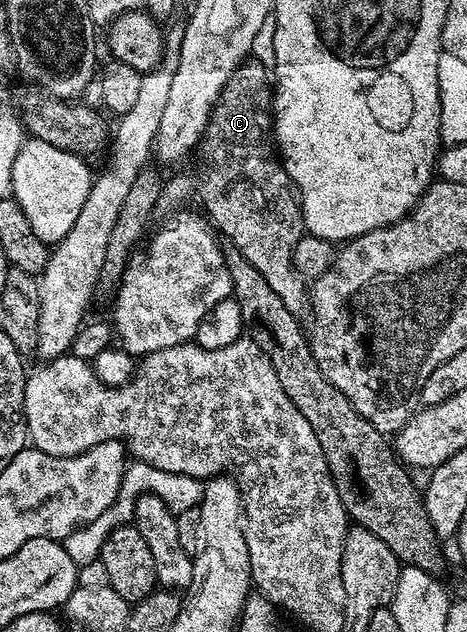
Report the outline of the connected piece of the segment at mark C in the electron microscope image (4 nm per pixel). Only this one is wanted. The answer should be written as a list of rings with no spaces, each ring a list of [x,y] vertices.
[[[245,61],[226,83],[222,97],[216,102],[208,126],[197,144],[199,173],[196,176],[196,192],[200,200],[202,196],[209,223],[223,237],[226,235],[230,239],[229,247],[240,250],[240,254],[248,258],[248,262],[264,276],[264,282],[272,286],[280,302],[284,302],[290,312],[302,314],[308,308],[308,284],[294,268],[296,242],[300,242],[304,235],[302,206],[297,191],[291,185],[290,176],[276,155],[276,144],[272,139],[272,101],[268,70],[258,61]]]

